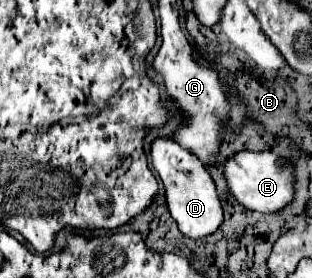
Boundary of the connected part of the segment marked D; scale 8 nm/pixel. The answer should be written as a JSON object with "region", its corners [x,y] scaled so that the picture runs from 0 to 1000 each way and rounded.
{"region":[[[506,493],[487,507],[481,565],[494,608],[506,615],[526,658],[532,737],[545,752],[545,773],[571,802],[577,831],[609,860],[647,860],[686,838],[712,802],[712,737],[686,651],[660,601],[647,601],[647,586],[635,579],[635,565],[538,493]]]}

